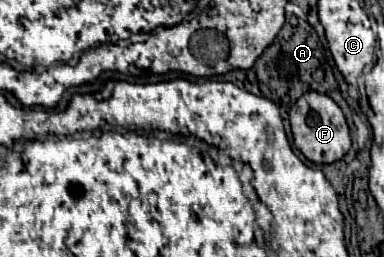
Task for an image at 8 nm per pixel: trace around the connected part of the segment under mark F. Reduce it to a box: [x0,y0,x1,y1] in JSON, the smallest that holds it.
[291,92,351,164]

